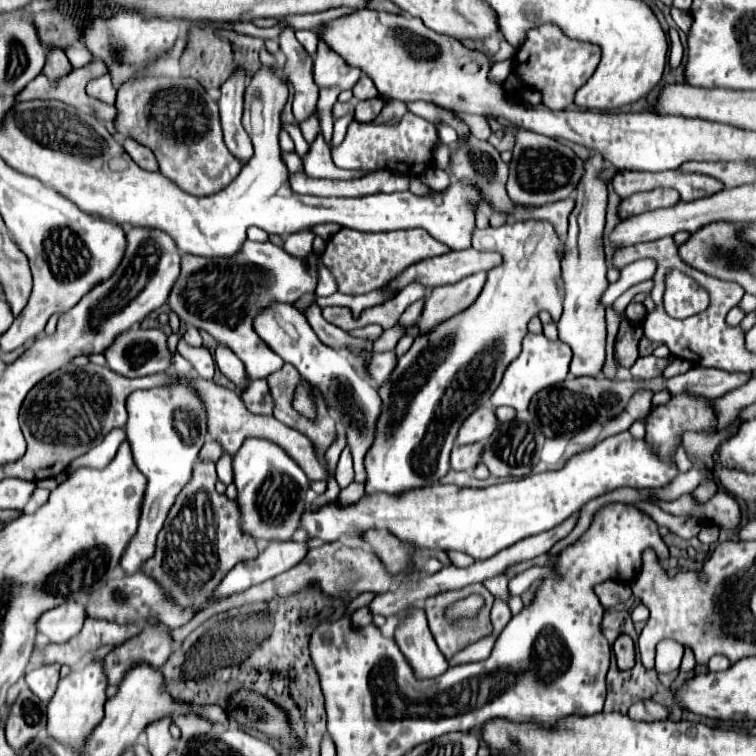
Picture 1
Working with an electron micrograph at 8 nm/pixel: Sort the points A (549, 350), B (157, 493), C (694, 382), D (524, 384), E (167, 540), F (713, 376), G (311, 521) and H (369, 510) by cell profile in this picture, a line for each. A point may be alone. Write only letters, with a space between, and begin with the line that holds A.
A D
B
C F
E
G H

